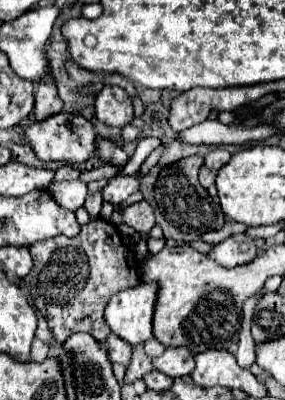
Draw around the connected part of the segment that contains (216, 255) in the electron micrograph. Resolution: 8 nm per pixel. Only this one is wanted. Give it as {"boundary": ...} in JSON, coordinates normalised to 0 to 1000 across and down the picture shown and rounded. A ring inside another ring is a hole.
{"boundary":[[[825,585],[789,595],[782,605],[768,605],[740,635],[733,635],[754,655],[768,655],[775,665],[839,665],[839,660],[867,660],[902,640],[902,620],[881,590],[867,585]]]}

